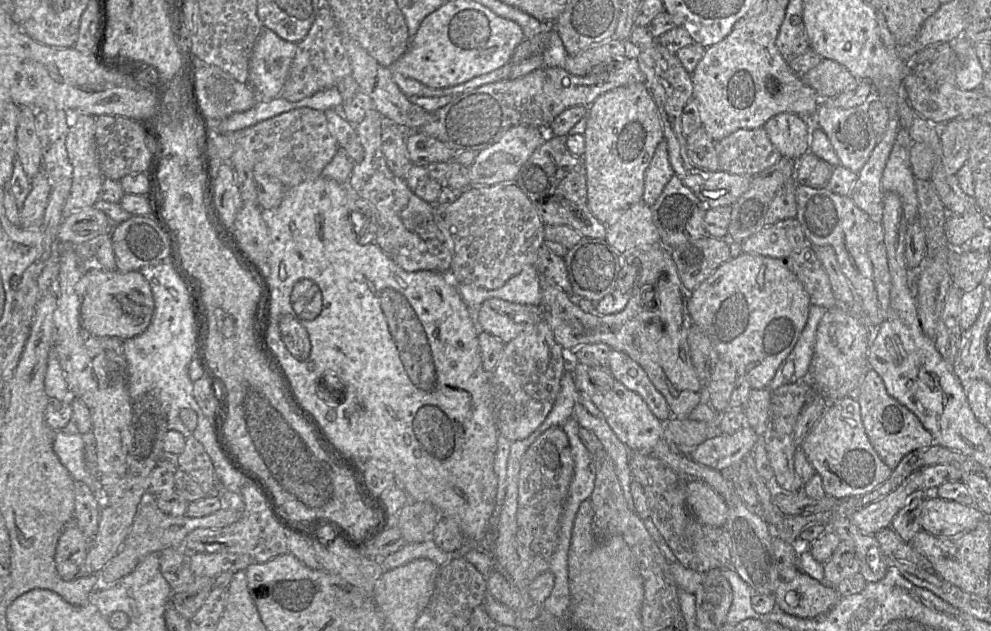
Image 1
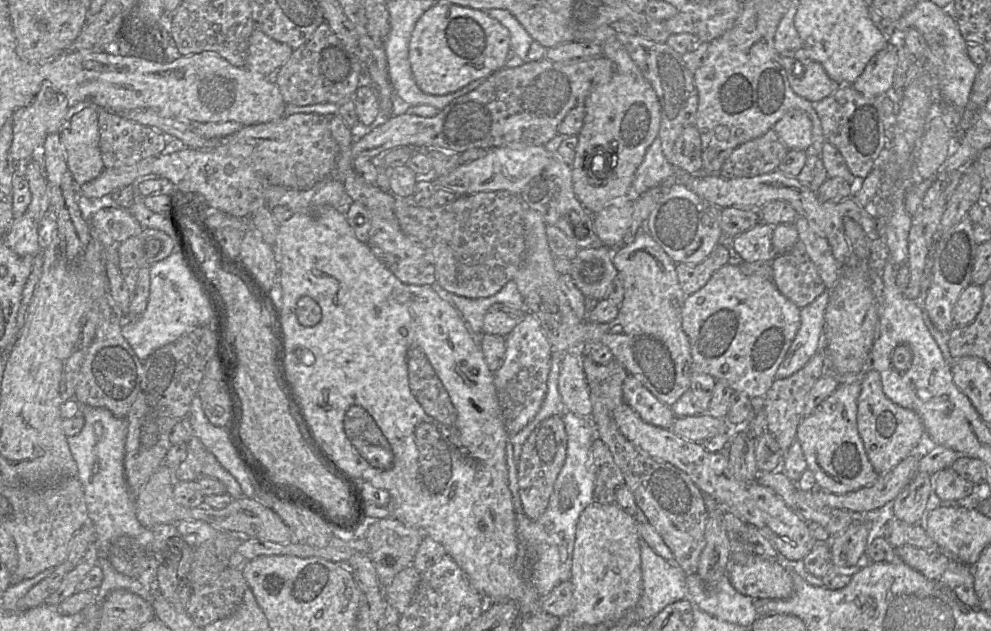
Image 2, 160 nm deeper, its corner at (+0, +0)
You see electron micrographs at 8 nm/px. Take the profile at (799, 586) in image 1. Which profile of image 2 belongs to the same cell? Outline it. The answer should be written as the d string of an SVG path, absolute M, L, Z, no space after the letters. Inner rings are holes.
M757 555L745 565L730 564L727 576L738 592L755 599L787 599L794 591L792 571Z

